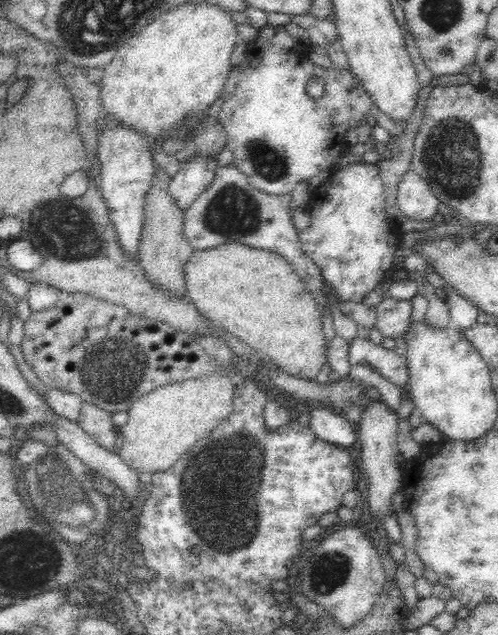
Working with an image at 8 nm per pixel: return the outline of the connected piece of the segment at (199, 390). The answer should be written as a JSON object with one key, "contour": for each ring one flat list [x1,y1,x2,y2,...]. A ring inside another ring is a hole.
{"contour":[[217,372,171,383,143,394,131,403,127,424,120,428,118,455,139,474,169,470,191,446,227,420,233,412,234,386,229,376]]}

